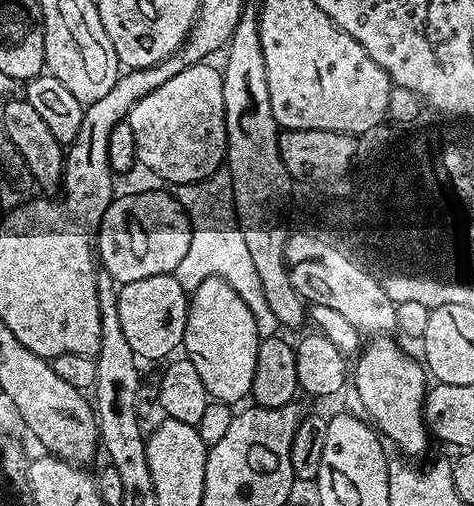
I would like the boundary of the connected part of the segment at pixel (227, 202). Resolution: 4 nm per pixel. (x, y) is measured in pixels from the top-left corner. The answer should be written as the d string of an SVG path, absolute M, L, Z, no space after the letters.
M221 166L199 182L177 183L171 187L170 193L189 216L190 222L188 252L184 252L184 260L176 264L173 273L180 288L192 292L208 278L219 278L232 284L232 288L236 288L236 296L248 304L248 312L252 312L252 320L256 320L259 339L275 337L280 325L268 306L259 273L252 264L251 253L244 242L243 229L234 211L233 180L228 168Z

